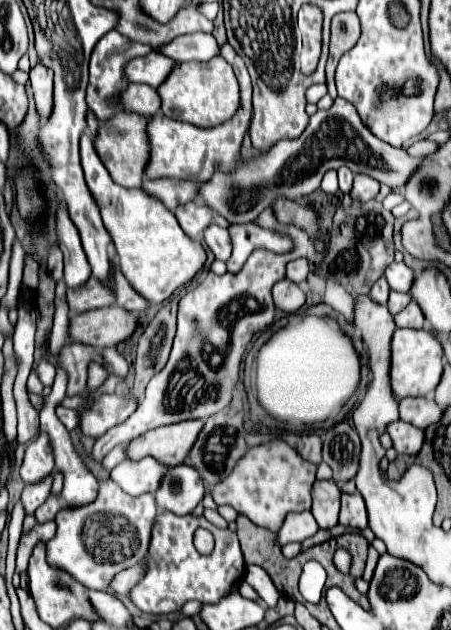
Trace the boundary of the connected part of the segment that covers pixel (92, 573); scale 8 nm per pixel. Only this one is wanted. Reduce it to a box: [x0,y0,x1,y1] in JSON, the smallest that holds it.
[47,479,157,591]

